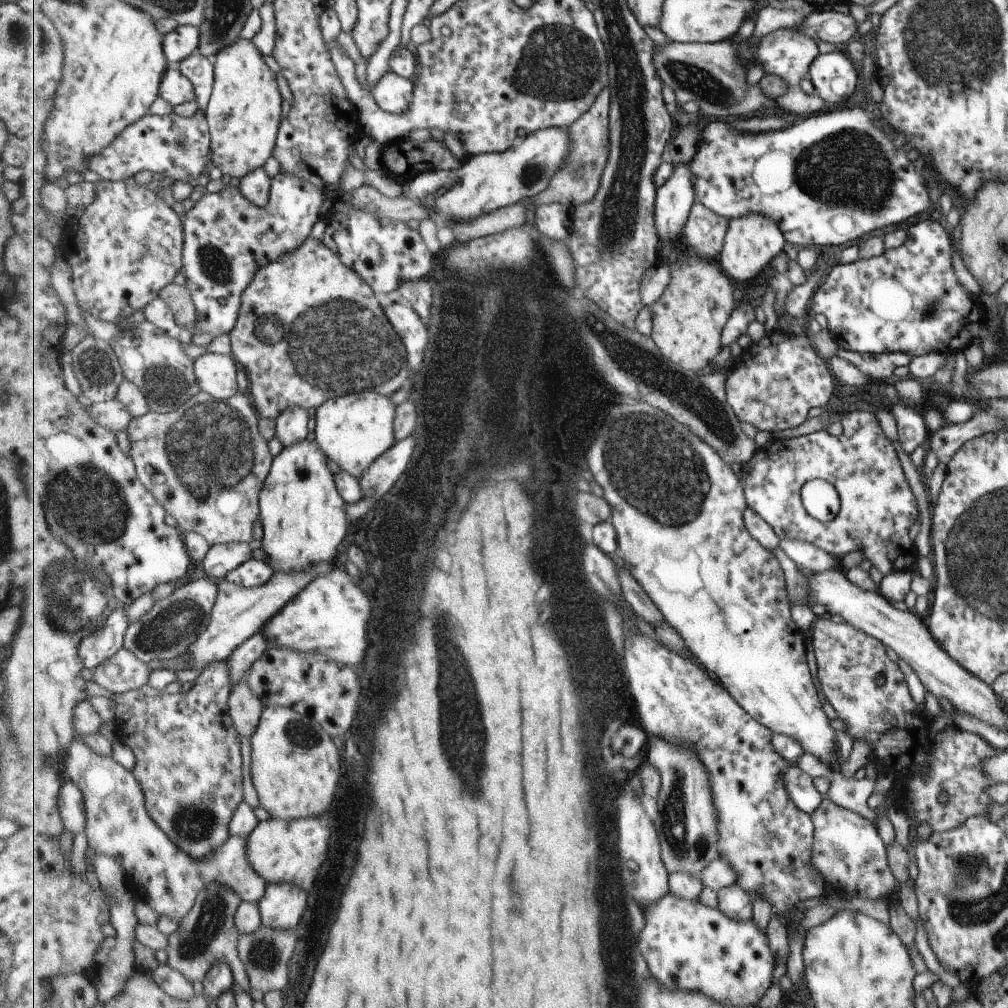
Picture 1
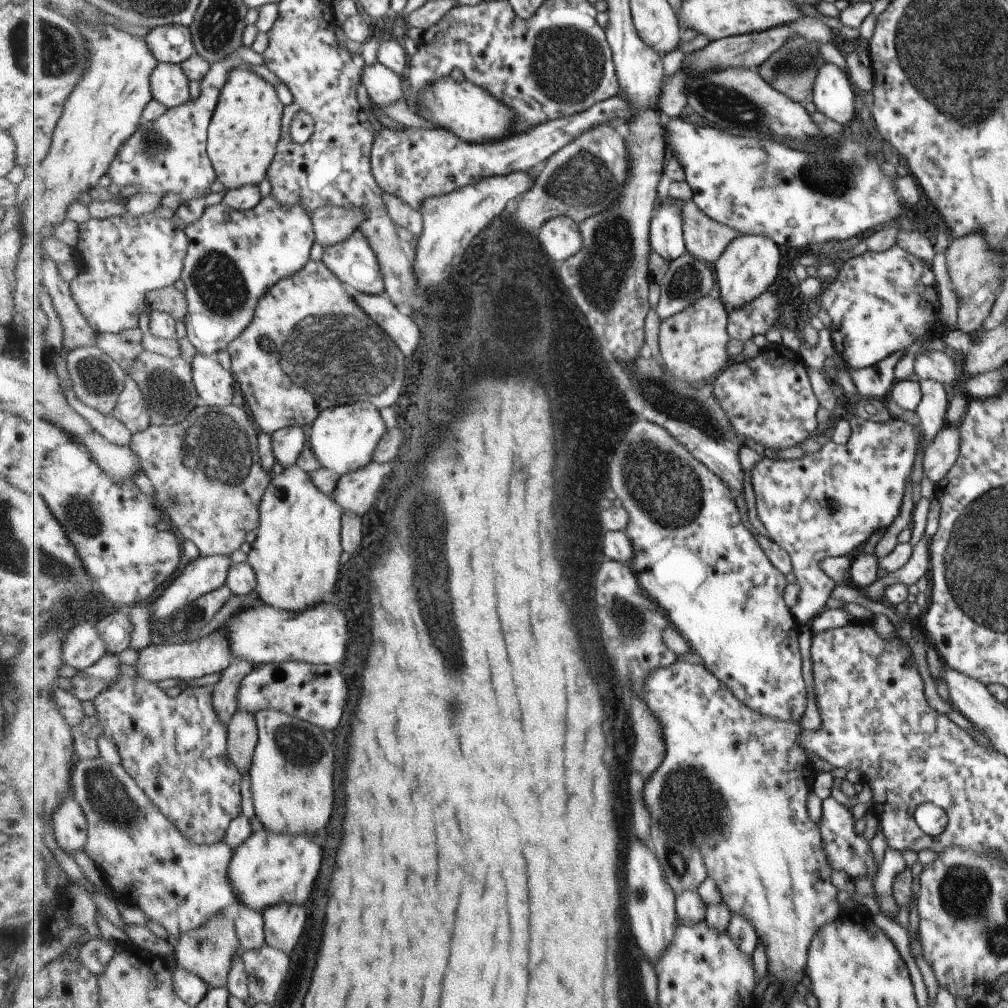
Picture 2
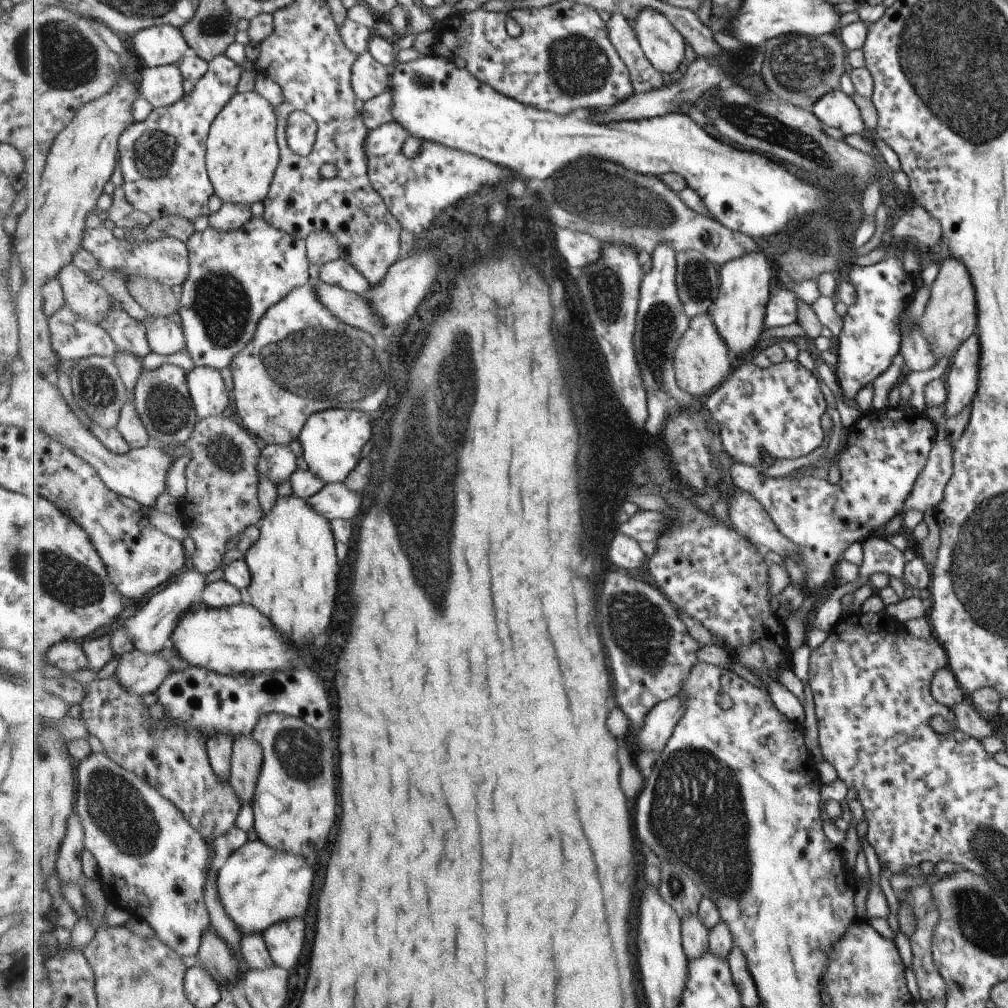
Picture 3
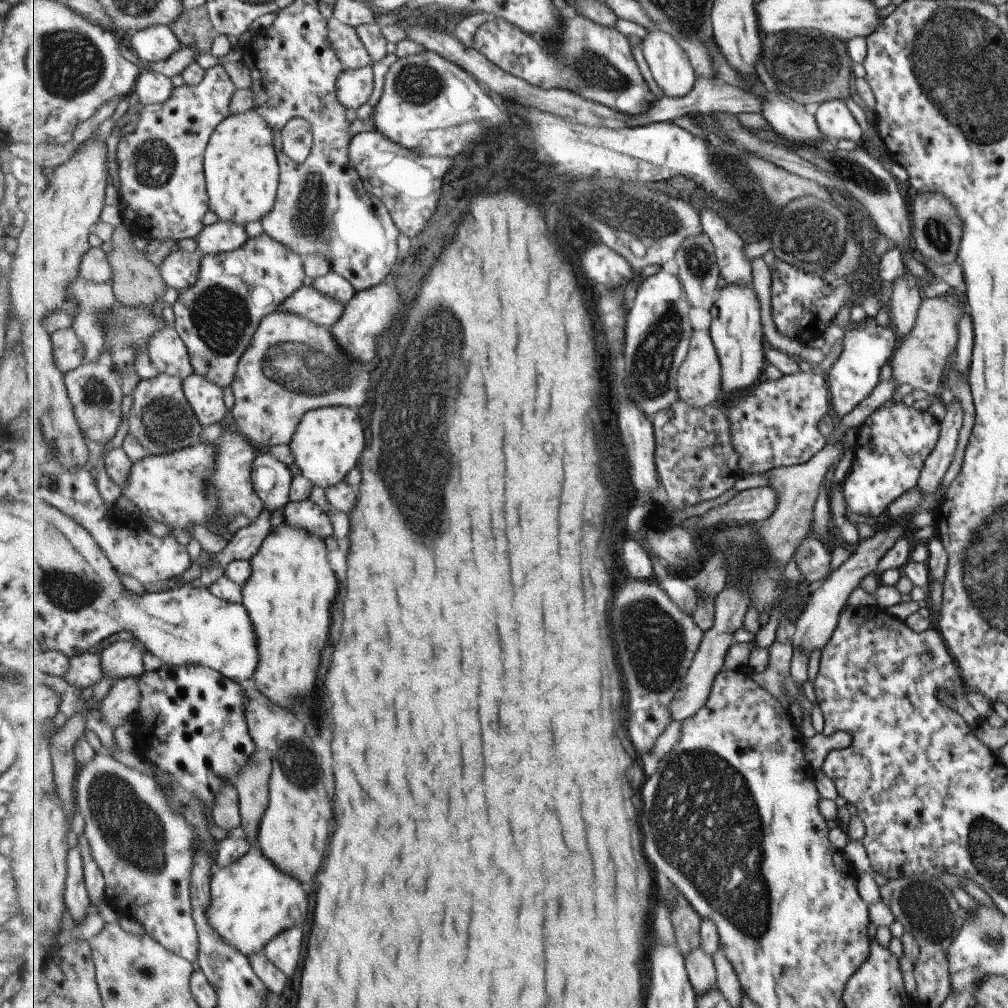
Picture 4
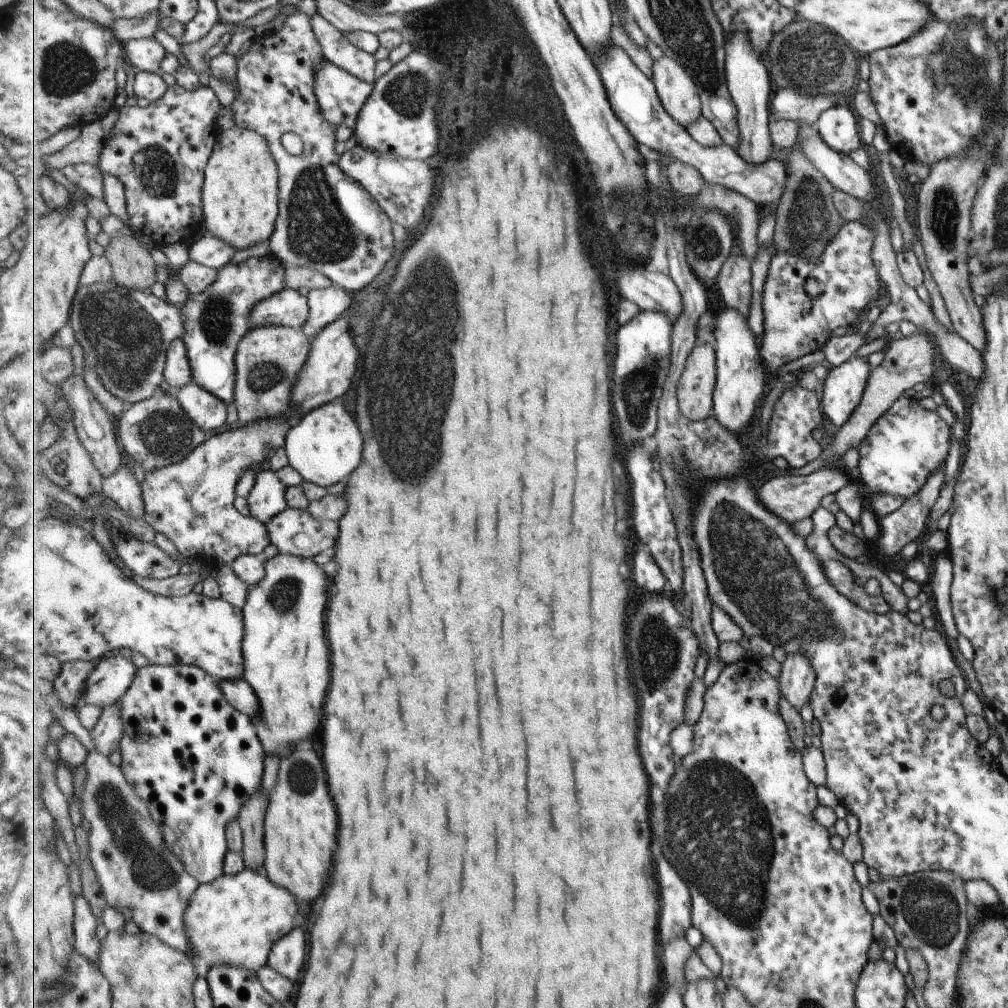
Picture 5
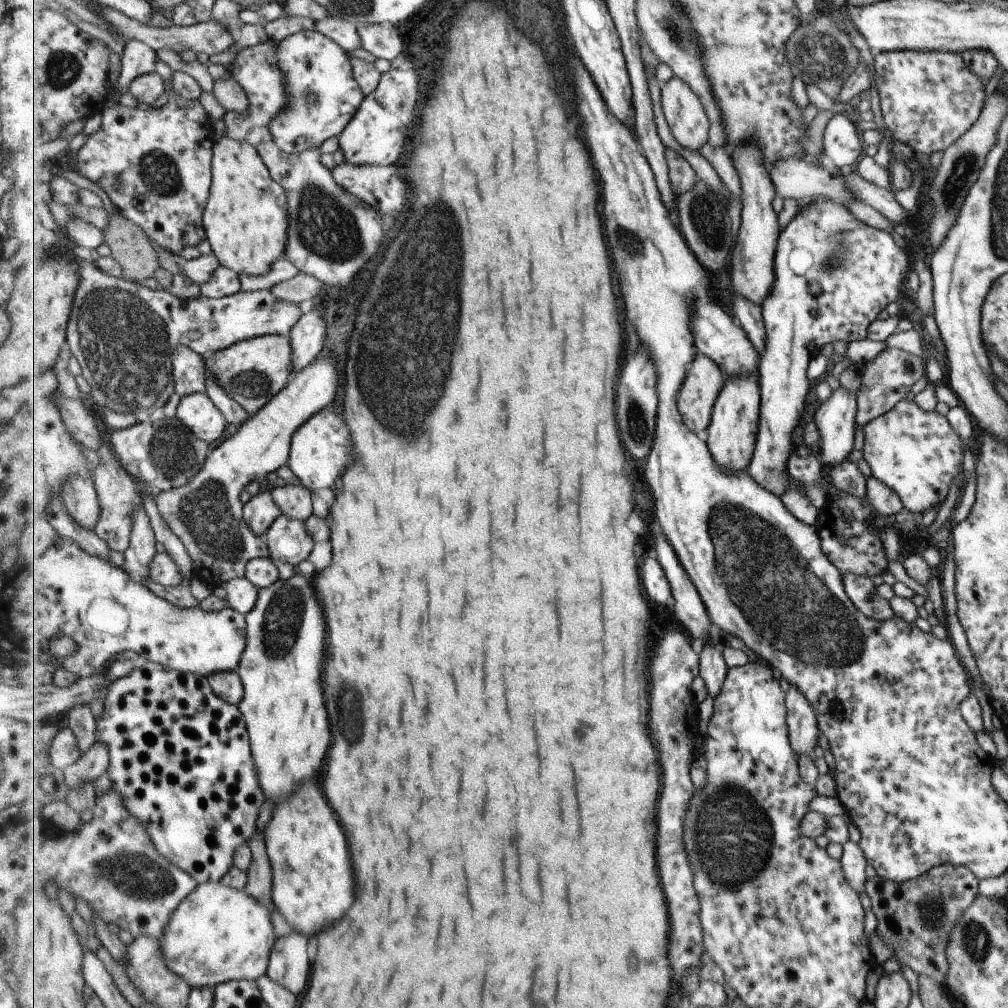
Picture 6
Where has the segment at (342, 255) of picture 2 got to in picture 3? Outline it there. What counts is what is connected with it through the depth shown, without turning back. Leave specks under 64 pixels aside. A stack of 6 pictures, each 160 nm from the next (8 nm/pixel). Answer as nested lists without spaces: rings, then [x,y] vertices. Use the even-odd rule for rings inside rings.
[[[343,258],[319,268],[318,278],[321,281],[340,286],[349,292],[360,295],[365,294],[371,288],[370,282],[361,274],[361,271],[355,269],[352,264],[349,264]]]

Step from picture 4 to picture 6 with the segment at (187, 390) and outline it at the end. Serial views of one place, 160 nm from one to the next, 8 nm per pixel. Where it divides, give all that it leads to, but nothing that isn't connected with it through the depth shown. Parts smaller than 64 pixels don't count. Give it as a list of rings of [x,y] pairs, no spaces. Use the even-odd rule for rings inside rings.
[[[195,393],[180,399],[175,416],[202,441],[215,444],[225,434],[225,416],[207,393]]]

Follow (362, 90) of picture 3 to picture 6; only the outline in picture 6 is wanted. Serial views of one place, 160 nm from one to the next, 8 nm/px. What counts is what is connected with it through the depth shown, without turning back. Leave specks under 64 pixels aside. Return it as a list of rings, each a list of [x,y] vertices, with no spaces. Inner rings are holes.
[[[307,29],[282,40],[276,50],[276,64],[283,73],[286,90],[290,97],[286,109],[270,122],[270,132],[275,144],[289,154],[317,149],[327,138],[340,136],[365,100],[364,92],[354,75],[354,64],[348,52],[332,38],[314,29]]]

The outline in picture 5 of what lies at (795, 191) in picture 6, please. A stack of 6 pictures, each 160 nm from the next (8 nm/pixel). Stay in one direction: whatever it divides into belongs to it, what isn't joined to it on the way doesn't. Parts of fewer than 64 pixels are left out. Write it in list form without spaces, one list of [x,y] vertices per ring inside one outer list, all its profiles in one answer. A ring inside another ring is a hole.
[[[612,44],[612,48],[605,57],[594,55],[590,57],[599,69],[615,112],[641,144],[657,153],[662,153],[667,160],[675,158],[692,164],[701,171],[707,183],[718,184],[740,192],[759,206],[760,204],[773,206],[779,204],[790,179],[788,162],[775,157],[765,164],[751,165],[739,156],[735,148],[727,144],[720,147],[703,146],[669,114],[659,98],[653,78],[647,78],[633,64],[627,52]]]

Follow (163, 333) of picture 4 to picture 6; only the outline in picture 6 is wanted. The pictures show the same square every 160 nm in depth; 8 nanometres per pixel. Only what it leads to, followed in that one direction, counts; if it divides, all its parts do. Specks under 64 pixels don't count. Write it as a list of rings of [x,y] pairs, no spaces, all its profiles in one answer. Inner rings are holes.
[[[181,345],[175,349],[175,388],[179,397],[208,392],[208,366],[205,356]]]

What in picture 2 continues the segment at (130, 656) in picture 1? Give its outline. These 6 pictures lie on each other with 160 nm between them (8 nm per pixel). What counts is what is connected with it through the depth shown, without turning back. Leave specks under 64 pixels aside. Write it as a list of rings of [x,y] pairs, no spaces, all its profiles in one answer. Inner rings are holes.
[[[105,655],[97,664],[78,671],[69,679],[72,685],[71,692],[83,702],[94,701],[121,675],[119,656]]]

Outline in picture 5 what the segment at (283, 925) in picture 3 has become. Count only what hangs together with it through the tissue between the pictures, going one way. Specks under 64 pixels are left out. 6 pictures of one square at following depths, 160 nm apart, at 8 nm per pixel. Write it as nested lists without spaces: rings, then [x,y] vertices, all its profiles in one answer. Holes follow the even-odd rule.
[[[295,927],[285,937],[279,939],[268,958],[268,965],[285,978],[297,982],[307,960],[307,936],[305,930]]]

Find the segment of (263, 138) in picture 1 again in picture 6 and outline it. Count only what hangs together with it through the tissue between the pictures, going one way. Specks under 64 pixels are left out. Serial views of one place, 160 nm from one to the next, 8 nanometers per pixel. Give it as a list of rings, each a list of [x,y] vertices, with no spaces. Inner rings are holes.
[[[227,136],[217,139],[215,143],[213,174],[210,201],[204,214],[211,252],[216,254],[221,265],[234,270],[237,274],[245,272],[253,277],[269,274],[273,264],[285,258],[290,244],[290,200],[286,190],[273,178],[256,146]]]

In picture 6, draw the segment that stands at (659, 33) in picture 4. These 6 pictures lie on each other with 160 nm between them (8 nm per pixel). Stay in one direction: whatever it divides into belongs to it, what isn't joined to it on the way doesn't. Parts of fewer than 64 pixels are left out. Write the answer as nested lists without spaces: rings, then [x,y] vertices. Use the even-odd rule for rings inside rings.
[[[673,76],[662,84],[662,107],[681,146],[699,153],[710,142],[712,122],[706,106],[683,79]]]

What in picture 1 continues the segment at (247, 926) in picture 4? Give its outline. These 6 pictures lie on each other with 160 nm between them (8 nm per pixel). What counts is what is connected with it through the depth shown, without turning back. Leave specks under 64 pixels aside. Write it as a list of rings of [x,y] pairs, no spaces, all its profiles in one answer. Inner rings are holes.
[[[309,817],[297,821],[273,819],[261,821],[248,836],[248,859],[253,870],[269,885],[295,885],[307,892],[313,888],[317,874],[327,858],[331,832],[321,820]]]

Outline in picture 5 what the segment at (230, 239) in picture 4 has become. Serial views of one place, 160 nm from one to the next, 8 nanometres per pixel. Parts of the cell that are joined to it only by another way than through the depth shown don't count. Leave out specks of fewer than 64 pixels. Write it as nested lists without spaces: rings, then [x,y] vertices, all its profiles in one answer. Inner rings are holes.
[[[206,234],[189,247],[190,258],[214,269],[222,269],[229,265],[235,256],[235,251],[224,240],[211,234]]]

